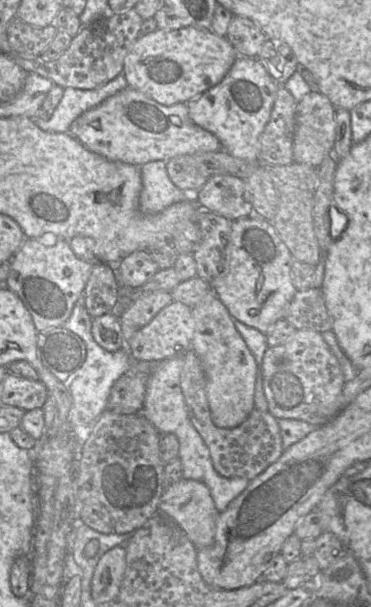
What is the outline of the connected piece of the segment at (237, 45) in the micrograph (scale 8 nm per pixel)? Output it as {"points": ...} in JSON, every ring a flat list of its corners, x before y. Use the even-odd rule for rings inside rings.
{"points":[[233,16,226,33,239,56,257,57,267,37,251,19]]}

